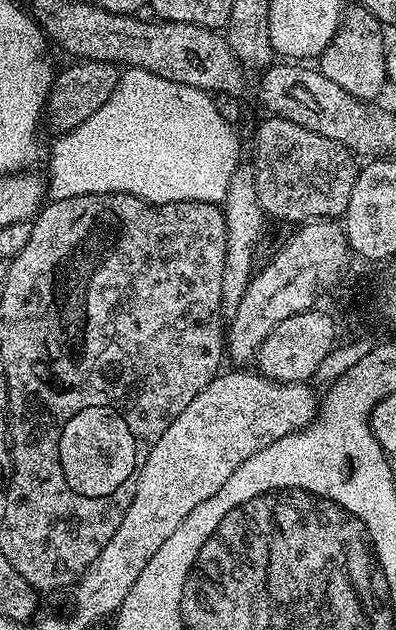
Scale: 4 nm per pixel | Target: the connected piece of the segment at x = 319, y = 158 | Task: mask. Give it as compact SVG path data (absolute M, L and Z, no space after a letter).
M270 116L258 128L258 138L254 142L254 161L252 161L254 169L254 185L256 186L256 194L260 198L260 206L267 217L278 220L287 220L293 226L301 226L312 220L333 220L335 218L345 217L348 210L348 198L352 198L352 188L356 186L356 178L358 177L359 165L356 163L355 157L342 144L332 142L328 138L324 138L320 134L316 134L312 130L304 130L304 126L296 126L296 122L285 120L279 116Z

